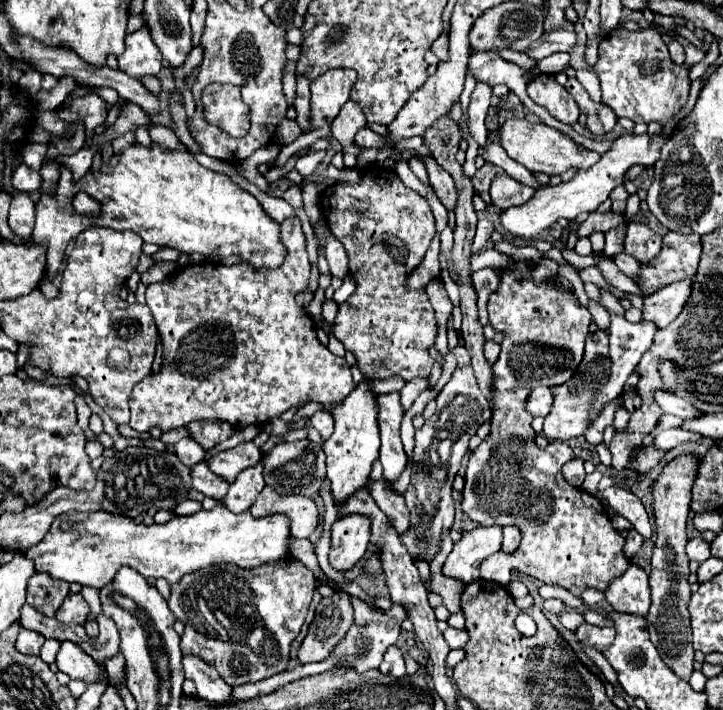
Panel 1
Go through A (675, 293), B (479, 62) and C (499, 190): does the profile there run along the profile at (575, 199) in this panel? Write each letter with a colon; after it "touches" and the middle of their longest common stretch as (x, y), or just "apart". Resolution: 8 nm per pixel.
A: apart
B: touches (609, 148)
C: touches (522, 203)

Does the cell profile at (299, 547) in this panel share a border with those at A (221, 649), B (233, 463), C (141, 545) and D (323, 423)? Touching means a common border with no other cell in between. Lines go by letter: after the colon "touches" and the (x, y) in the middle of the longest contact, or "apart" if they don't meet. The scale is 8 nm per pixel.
A: touches (307, 568)
B: apart
C: touches (289, 547)
D: apart

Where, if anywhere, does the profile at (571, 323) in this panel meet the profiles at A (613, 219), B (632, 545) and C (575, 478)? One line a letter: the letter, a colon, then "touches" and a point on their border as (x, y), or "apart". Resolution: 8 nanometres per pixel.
A: apart
B: touches (623, 551)
C: touches (565, 478)

